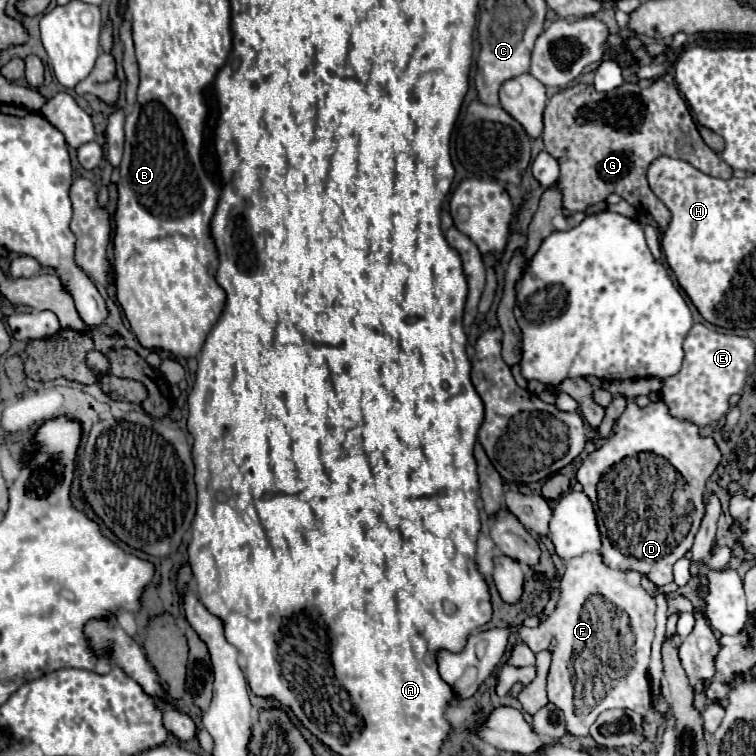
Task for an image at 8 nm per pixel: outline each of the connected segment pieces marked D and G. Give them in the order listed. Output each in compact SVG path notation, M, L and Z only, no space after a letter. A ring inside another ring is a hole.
M628 402L626 410L622 412L622 416L616 420L616 425L614 426L613 434L608 438L610 446L616 448L618 454L622 454L620 450L640 450L636 456L624 456L620 462L616 462L614 466L610 466L600 482L598 482L598 508L600 512L604 514L604 526L608 530L608 536L610 536L610 542L612 546L616 546L620 552L626 554L626 562L620 562L618 568L624 568L624 570L638 570L640 574L648 576L656 586L662 586L662 584L668 584L672 582L672 566L676 560L680 560L684 556L686 550L692 548L692 540L694 540L694 528L692 528L692 522L694 522L694 512L696 512L696 500L698 500L698 524L700 524L700 518L702 518L702 512L704 512L704 490L706 490L706 480L708 476L716 470L718 462L720 462L720 450L716 446L716 442L712 438L702 438L698 434L698 426L696 424L688 424L688 422L682 422L682 420L676 420L674 416L668 416L668 408L662 404L662 402L650 402L646 408L638 408L636 402Z
M662 78L654 80L648 88L624 82L618 90L606 94L596 92L592 84L578 84L560 90L544 108L542 140L546 150L560 160L558 186L564 194L566 210L584 212L588 206L606 200L606 196L614 192L636 210L646 210L656 220L658 232L668 226L670 212L648 186L646 170L652 160L658 156L670 156L686 160L708 176L732 178L732 168L700 138L678 88L666 84ZM610 124L628 126L614 128Z

